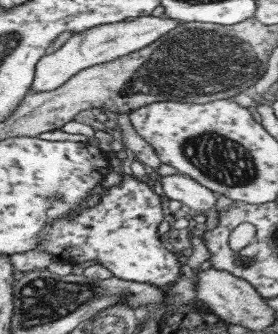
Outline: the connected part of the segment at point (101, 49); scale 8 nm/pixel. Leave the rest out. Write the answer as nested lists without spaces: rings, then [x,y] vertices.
[[[140,16],[132,20],[102,24],[94,26],[78,33],[73,33],[58,50],[43,55],[34,67],[34,75],[28,93],[43,92],[56,89],[62,83],[68,81],[74,73],[93,65],[114,60],[134,50],[140,49],[162,35],[167,34],[172,28],[178,27],[181,23],[176,19],[166,16]]]

